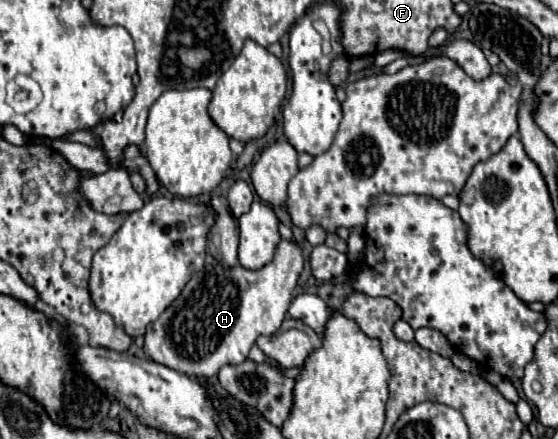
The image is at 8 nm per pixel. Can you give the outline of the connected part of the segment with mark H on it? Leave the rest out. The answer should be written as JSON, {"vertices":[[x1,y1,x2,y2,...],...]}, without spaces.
{"vertices":[[282,240,280,246,276,248,274,260,262,266,260,270,248,270,242,268,240,264,230,268,216,264,210,270,194,272,188,284,184,286,184,290,180,292,180,296,164,310,164,314,158,320,148,324,144,334,144,348,142,348,144,354,158,364,164,364,168,368,180,370,182,374,198,376,198,378,210,378,218,374,218,370,226,364,244,362,258,336,274,334,280,328,286,310,292,302,302,266,304,266,304,258,298,244]]}

